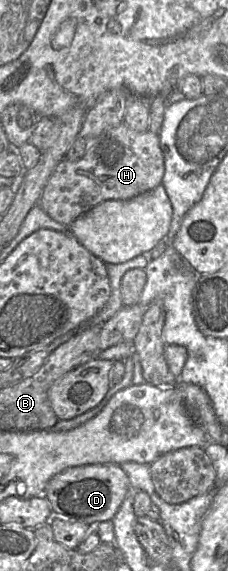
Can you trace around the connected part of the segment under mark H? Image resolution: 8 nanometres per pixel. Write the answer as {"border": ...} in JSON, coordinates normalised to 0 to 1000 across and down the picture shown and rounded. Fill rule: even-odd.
{"border":[[[544,214],[377,245],[368,271],[338,282],[276,277],[241,292],[197,324],[167,359],[246,389],[303,398],[346,378],[469,350],[561,350],[706,322],[719,305],[719,278],[693,235],[649,228],[596,231]]]}

